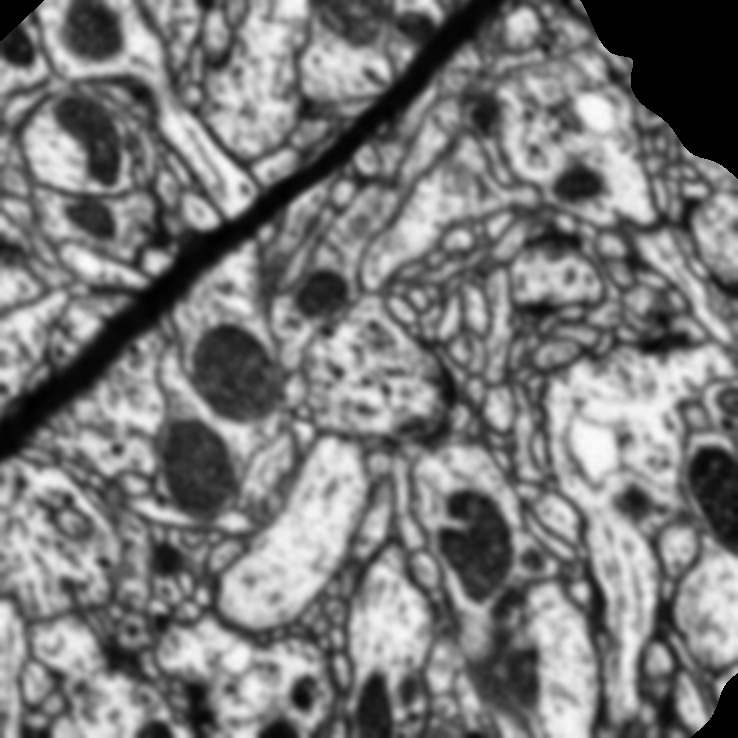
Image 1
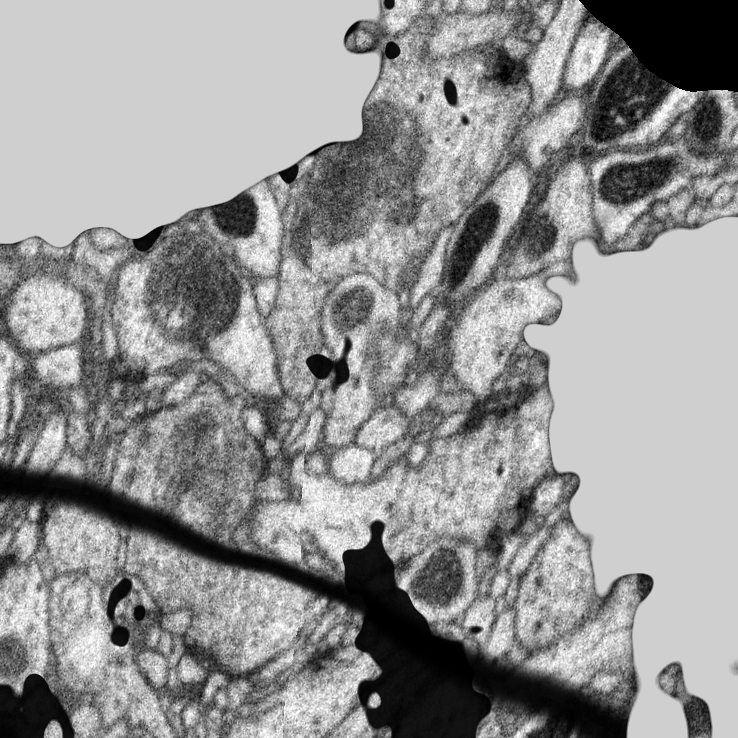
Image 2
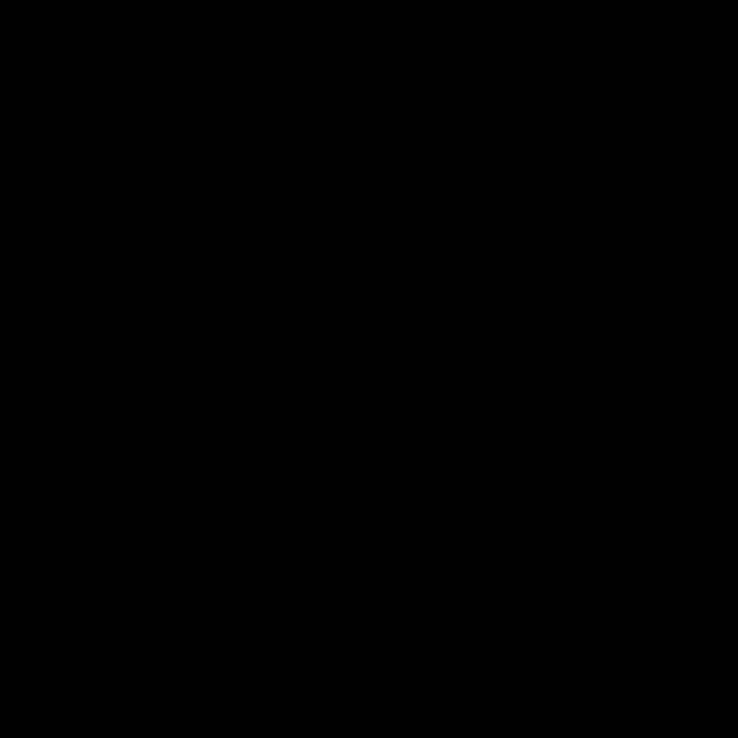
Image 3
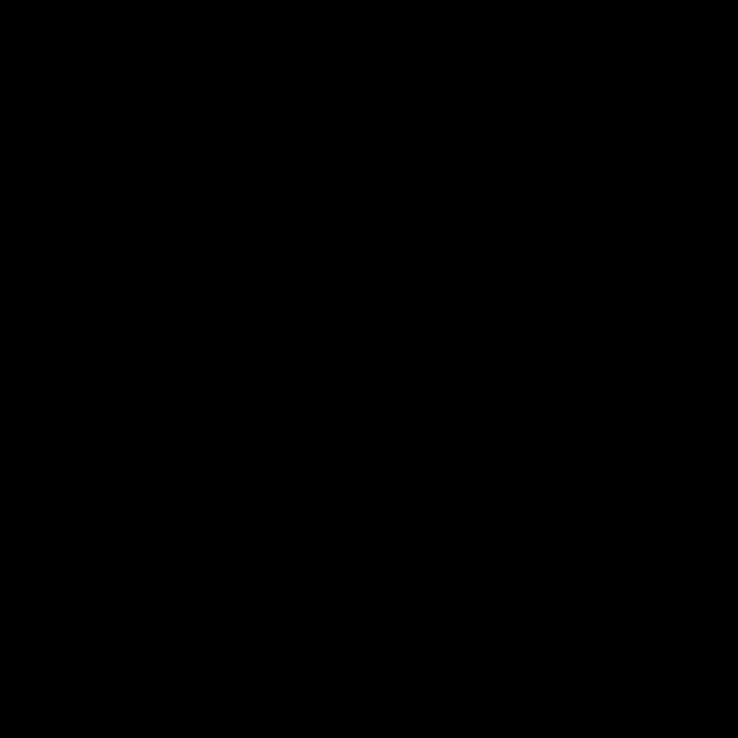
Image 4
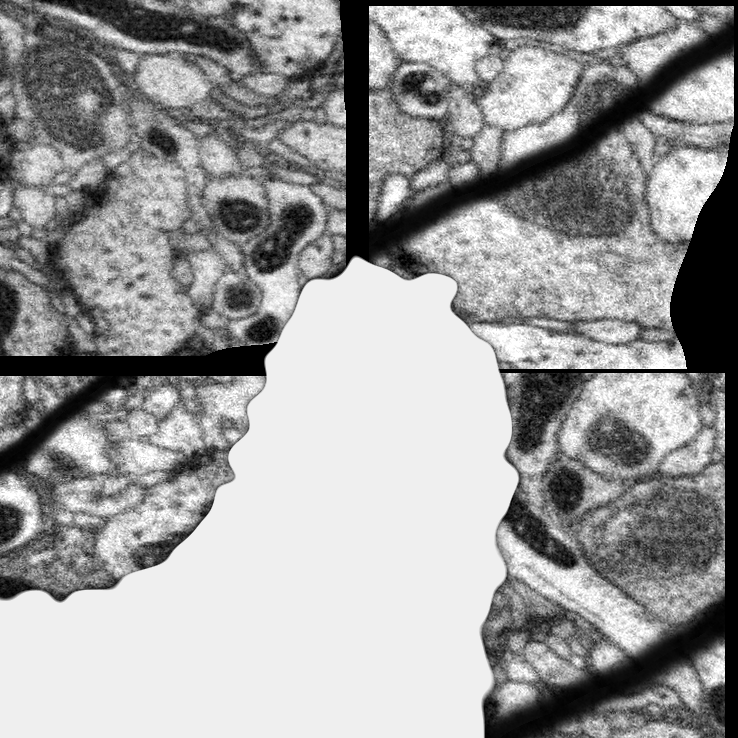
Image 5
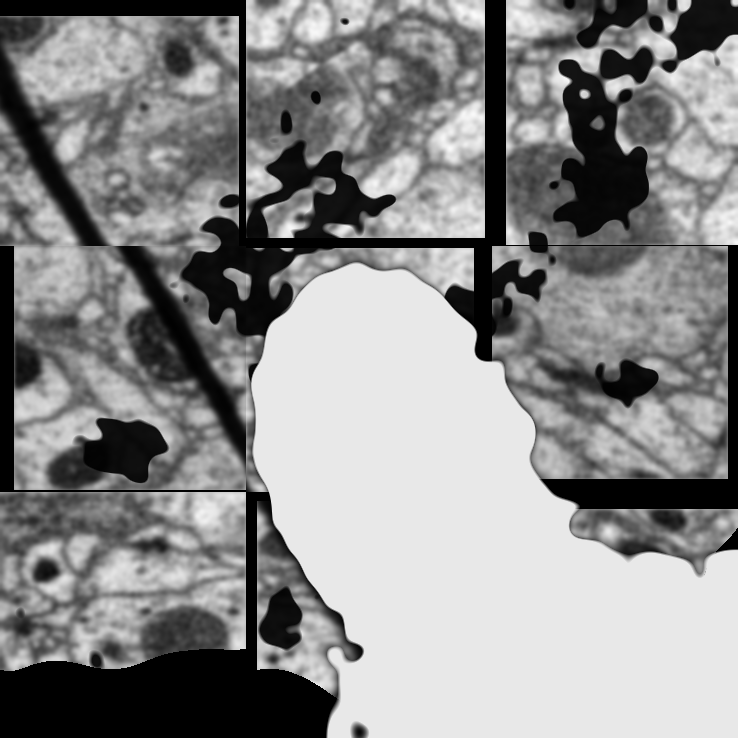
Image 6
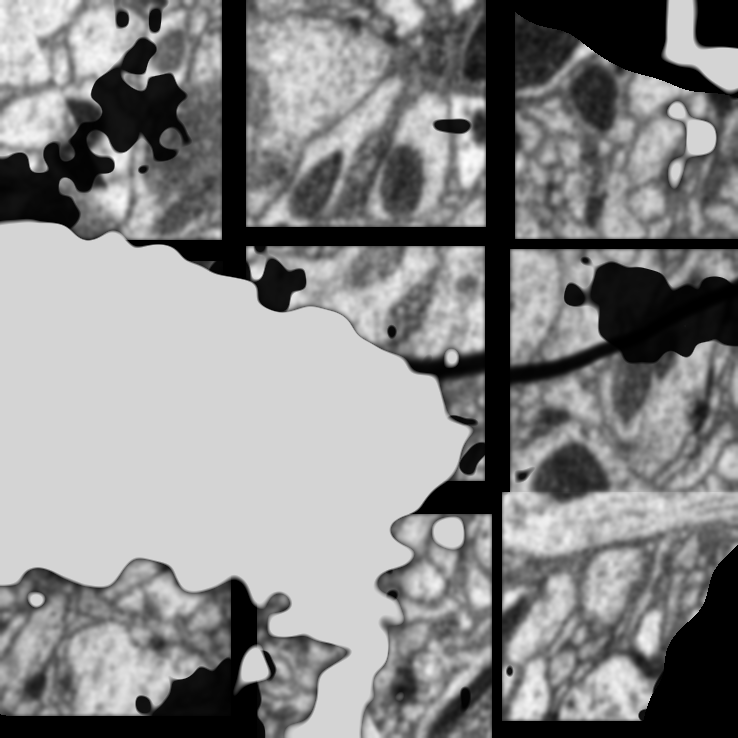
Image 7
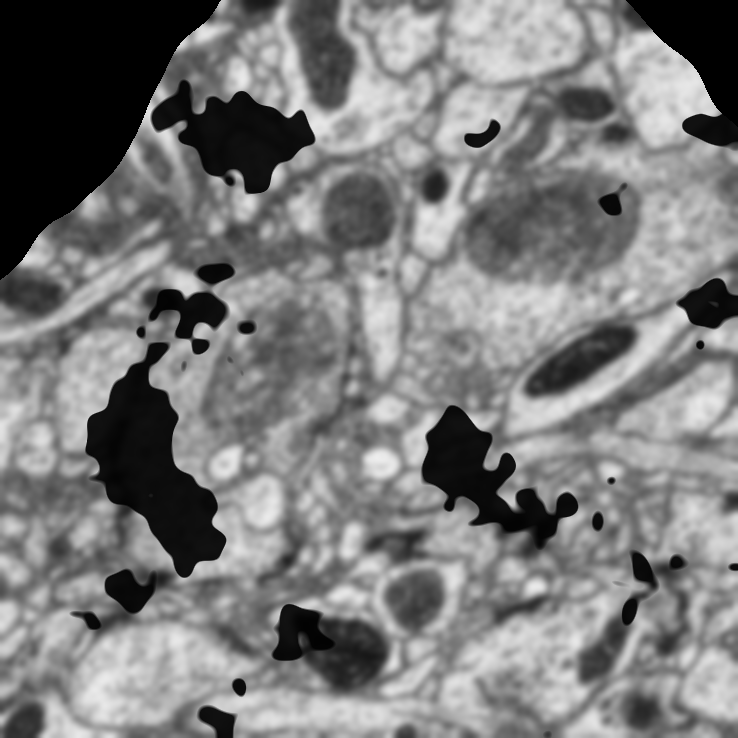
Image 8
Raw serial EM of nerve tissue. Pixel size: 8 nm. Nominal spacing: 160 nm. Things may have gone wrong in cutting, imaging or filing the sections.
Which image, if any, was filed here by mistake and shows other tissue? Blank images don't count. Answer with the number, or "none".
1

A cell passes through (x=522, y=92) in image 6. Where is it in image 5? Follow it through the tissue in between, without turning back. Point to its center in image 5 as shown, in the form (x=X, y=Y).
(x=486, y=151)

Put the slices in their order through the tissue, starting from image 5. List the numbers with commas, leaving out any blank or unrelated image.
5, 6, 8, 2, 7

